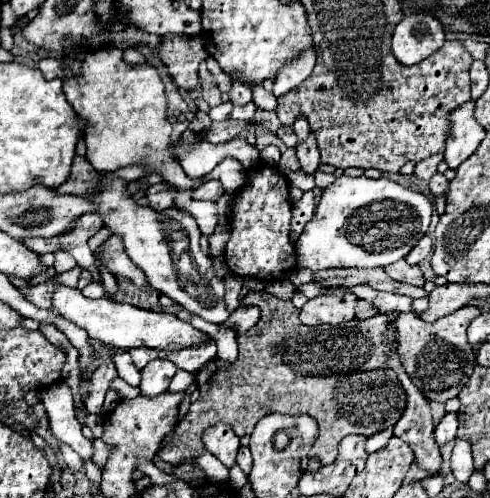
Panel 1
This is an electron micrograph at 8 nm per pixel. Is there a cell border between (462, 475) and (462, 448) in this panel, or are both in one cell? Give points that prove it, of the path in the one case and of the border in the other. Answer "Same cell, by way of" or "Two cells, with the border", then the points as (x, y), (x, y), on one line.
Same cell, by way of (462, 462)

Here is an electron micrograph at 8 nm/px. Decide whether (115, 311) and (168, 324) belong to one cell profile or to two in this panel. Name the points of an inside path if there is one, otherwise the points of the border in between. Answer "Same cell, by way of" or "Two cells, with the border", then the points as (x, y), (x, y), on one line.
Same cell, by way of (141, 329)

